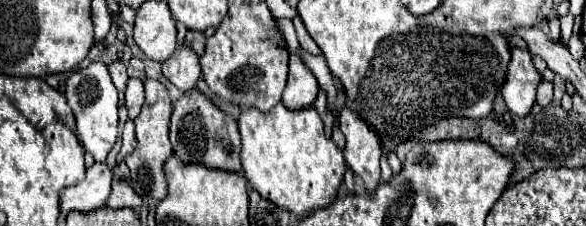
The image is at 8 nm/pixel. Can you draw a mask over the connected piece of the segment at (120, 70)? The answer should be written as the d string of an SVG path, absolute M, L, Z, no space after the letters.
M115 61L109 65L109 73L111 73L111 79L119 91L119 127L123 127L123 123L127 121L127 109L125 109L125 83L129 79L127 75L127 69L121 61Z

